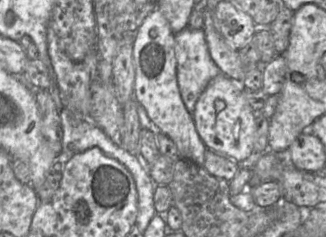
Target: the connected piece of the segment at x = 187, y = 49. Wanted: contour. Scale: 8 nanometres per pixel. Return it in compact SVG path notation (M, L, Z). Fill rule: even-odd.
M185 28L175 34L177 80L182 100L193 115L197 100L221 70L213 61L203 29Z

